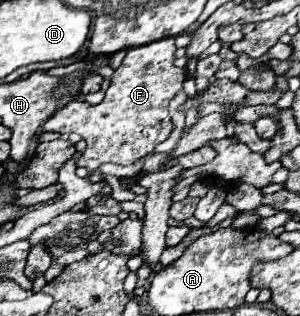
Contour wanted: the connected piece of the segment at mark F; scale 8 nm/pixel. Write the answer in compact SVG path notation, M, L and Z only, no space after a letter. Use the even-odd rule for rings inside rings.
M162 38L138 48L130 48L120 68L116 68L110 80L110 88L106 90L106 96L100 104L90 106L82 100L72 100L70 104L60 108L40 128L40 132L80 134L88 146L76 166L84 166L90 172L104 162L128 166L134 160L154 152L154 148L164 142L174 130L168 114L168 104L182 90L182 84L188 76L186 68L174 66L174 54L174 38Z

